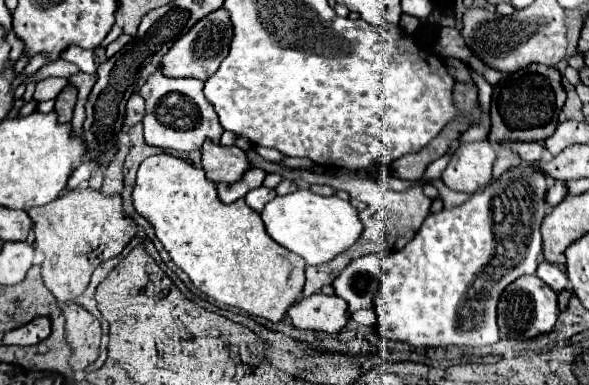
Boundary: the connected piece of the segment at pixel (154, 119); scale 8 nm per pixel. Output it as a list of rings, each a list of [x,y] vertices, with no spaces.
[[[157,68],[155,74],[149,76],[147,84],[139,90],[145,98],[145,116],[143,116],[143,136],[149,146],[157,146],[161,150],[175,150],[175,152],[193,152],[203,146],[203,142],[209,138],[213,144],[219,144],[223,128],[217,120],[217,114],[213,112],[213,106],[203,96],[203,82],[195,78],[167,78],[161,74],[161,68]]]

